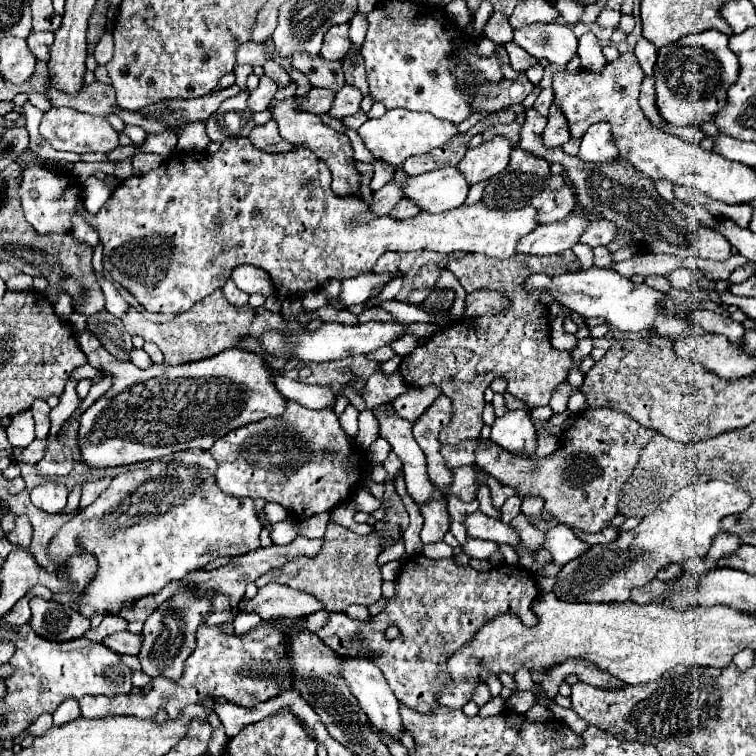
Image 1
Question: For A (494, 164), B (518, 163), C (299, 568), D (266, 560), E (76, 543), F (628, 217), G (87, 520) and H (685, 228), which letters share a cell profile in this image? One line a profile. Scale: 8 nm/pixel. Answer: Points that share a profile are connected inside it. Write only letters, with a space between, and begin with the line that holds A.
A
B
C
D
E G
F H

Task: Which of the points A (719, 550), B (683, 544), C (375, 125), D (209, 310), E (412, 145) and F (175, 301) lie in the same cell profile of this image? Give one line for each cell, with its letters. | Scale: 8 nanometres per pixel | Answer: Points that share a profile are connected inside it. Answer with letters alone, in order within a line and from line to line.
A
B
C E
D
F

